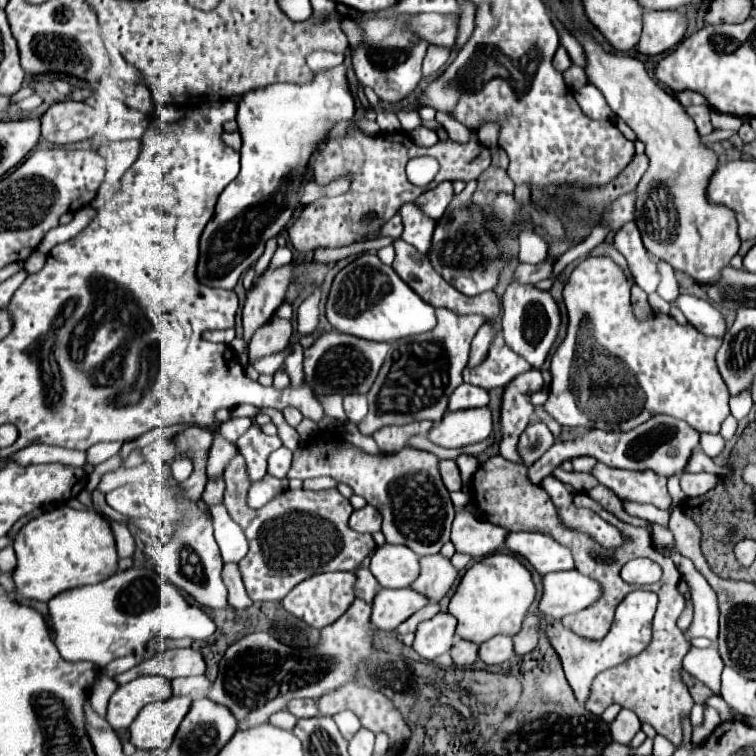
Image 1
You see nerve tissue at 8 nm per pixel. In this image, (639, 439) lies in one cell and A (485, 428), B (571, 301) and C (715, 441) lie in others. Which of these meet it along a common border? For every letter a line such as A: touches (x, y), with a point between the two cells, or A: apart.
A: apart
B: touches (648, 420)
C: touches (698, 439)

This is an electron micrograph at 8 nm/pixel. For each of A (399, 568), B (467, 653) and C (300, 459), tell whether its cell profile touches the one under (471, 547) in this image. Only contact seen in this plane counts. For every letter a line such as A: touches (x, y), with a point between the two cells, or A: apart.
A: apart
B: apart
C: touches (451, 525)

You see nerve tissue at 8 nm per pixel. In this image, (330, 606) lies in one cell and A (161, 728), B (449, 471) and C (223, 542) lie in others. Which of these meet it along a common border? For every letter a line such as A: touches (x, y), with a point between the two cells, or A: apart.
A: apart
B: apart
C: apart

